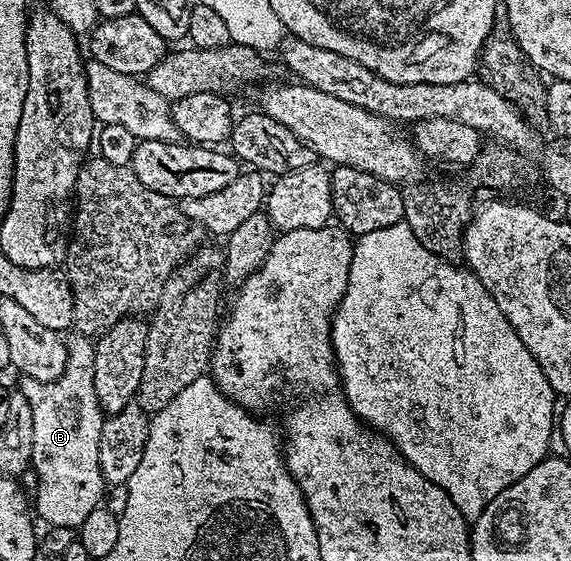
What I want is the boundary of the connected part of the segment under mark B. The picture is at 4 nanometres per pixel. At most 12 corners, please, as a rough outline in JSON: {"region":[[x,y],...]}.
{"region":[[95,366],[85,386],[22,377],[35,514],[77,527],[107,490]]}

